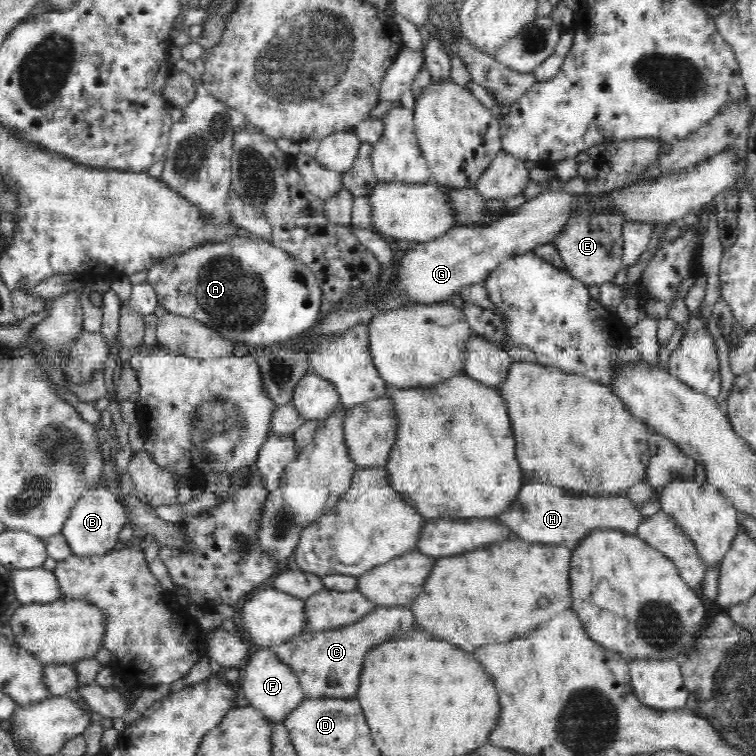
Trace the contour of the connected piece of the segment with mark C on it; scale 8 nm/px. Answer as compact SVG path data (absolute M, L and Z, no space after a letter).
M394 604L392 606L378 606L374 612L354 624L342 626L342 628L327 628L326 630L304 630L290 641L268 646L267 648L280 659L280 662L287 664L296 673L304 698L356 699L361 685L361 676L365 669L367 654L372 649L398 640L398 636L408 638L408 634L414 632L414 630L416 630L416 618L412 614L411 607Z

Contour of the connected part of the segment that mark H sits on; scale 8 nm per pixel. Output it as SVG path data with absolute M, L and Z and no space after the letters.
M532 480L521 488L518 500L506 514L498 516L500 522L508 522L508 526L513 528L515 534L520 534L520 538L528 542L546 542L546 544L558 542L575 549L580 540L592 534L592 530L612 529L636 535L639 526L647 519L647 516L642 514L642 505L624 496L576 498L576 496L566 496L564 490L557 486L544 486L542 483L536 484L536 481L530 484L530 482Z

